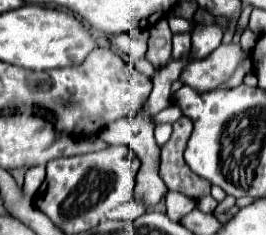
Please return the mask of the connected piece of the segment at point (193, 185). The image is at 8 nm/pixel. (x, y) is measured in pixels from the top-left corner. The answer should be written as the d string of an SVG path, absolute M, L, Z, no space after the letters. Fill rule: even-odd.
M180 117L174 123L170 139L162 145L162 163L160 177L170 191L180 191L192 199L210 195L210 181L198 177L188 169L182 153L192 133L192 121L188 117Z

